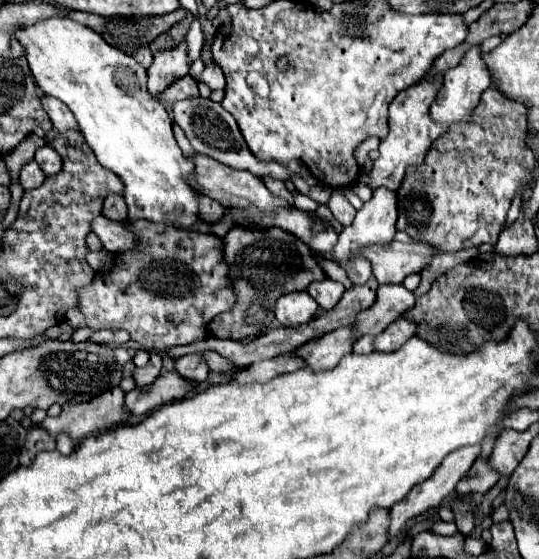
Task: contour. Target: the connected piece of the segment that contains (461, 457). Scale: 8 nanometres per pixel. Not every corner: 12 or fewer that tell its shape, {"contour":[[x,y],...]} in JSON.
{"contour":[[479,445],[447,455],[431,479],[389,509],[389,541],[409,519],[439,507],[479,457]]}

